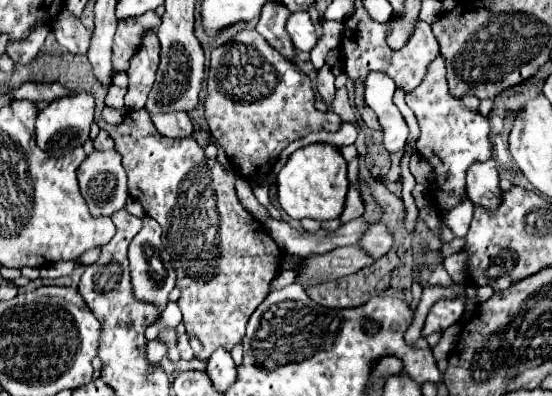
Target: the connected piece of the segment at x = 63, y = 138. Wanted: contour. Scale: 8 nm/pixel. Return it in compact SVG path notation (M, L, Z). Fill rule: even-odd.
M82 91L82 93L70 95L70 97L58 99L38 111L36 143L44 153L48 153L52 157L62 157L88 139L88 131L90 131L92 121L94 121L94 95L92 93Z

